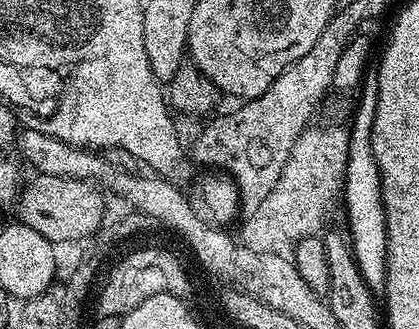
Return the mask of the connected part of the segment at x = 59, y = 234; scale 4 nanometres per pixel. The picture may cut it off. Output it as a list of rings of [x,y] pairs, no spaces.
[[[41,174],[33,177],[35,180],[30,185],[19,191],[16,201],[18,208],[17,223],[32,226],[32,230],[40,230],[44,238],[48,238],[56,246],[69,245],[89,235],[99,218],[97,187],[89,180],[64,178],[63,176],[44,176]]]

